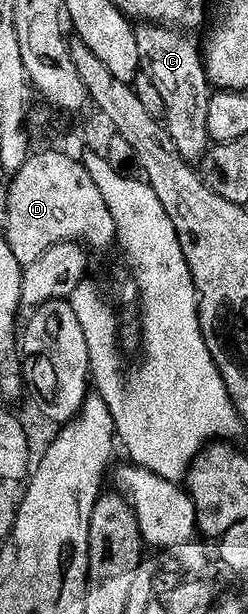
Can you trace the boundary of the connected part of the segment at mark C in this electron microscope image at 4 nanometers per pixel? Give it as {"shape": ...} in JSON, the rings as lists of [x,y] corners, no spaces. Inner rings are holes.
{"shape":[[[143,23],[136,28],[139,67],[149,75],[165,103],[165,124],[177,151],[187,161],[202,162],[212,144],[209,135],[209,103],[213,86],[207,77],[204,54],[190,41],[186,32],[167,23]]]}

